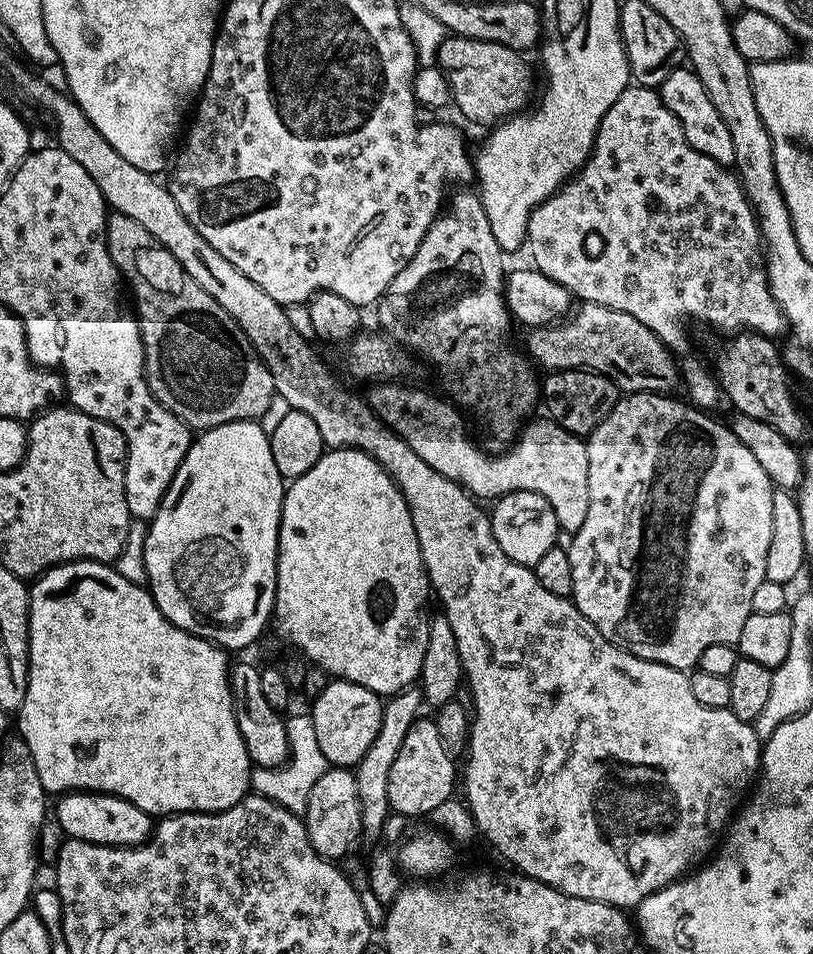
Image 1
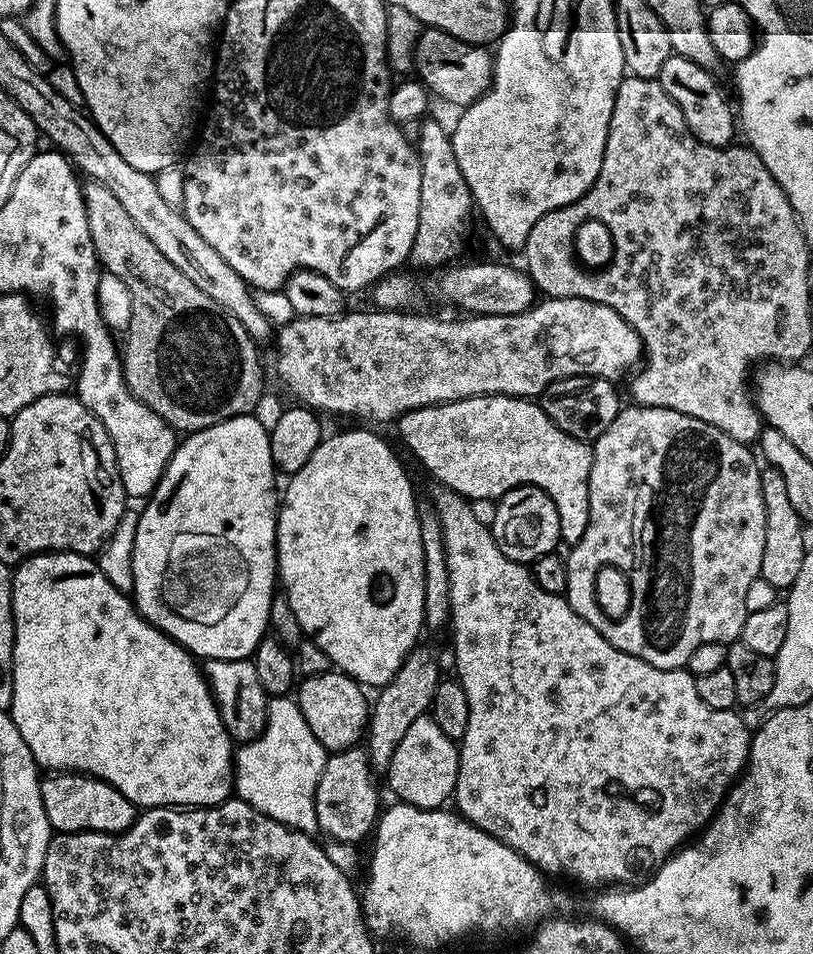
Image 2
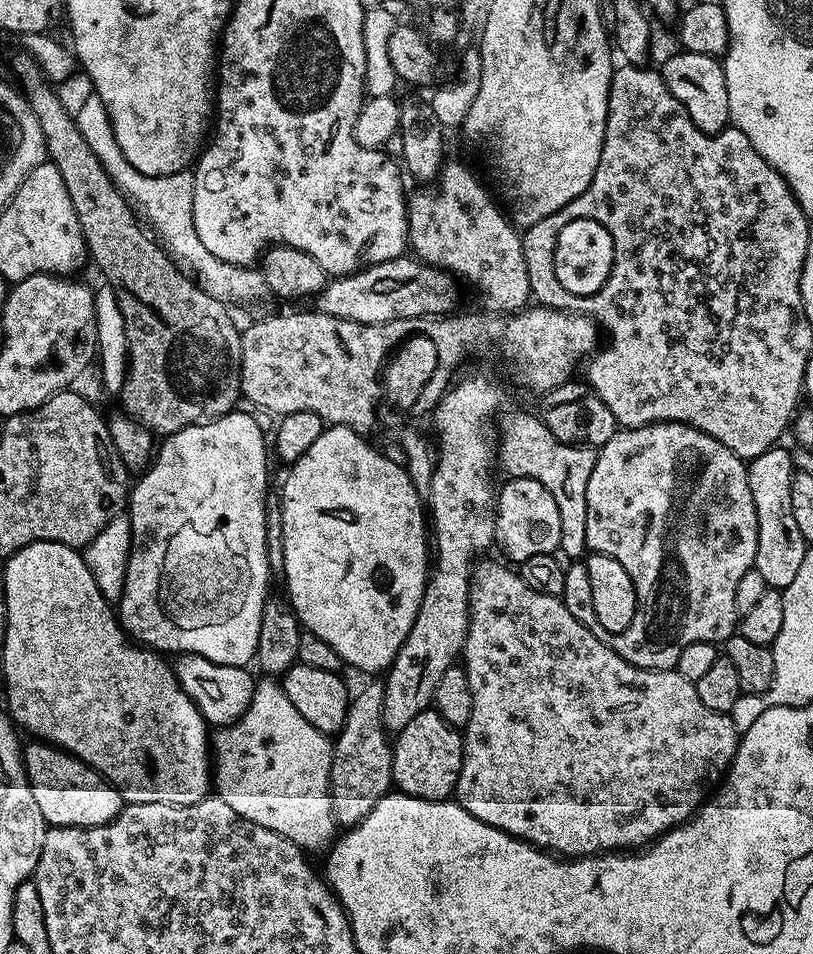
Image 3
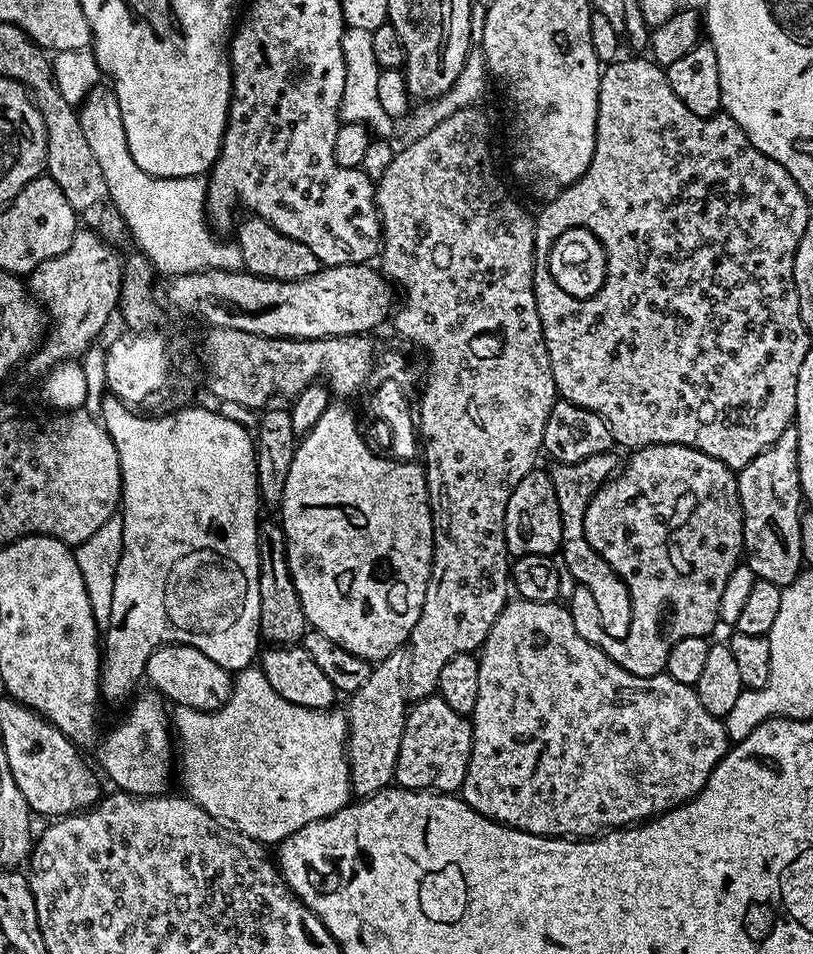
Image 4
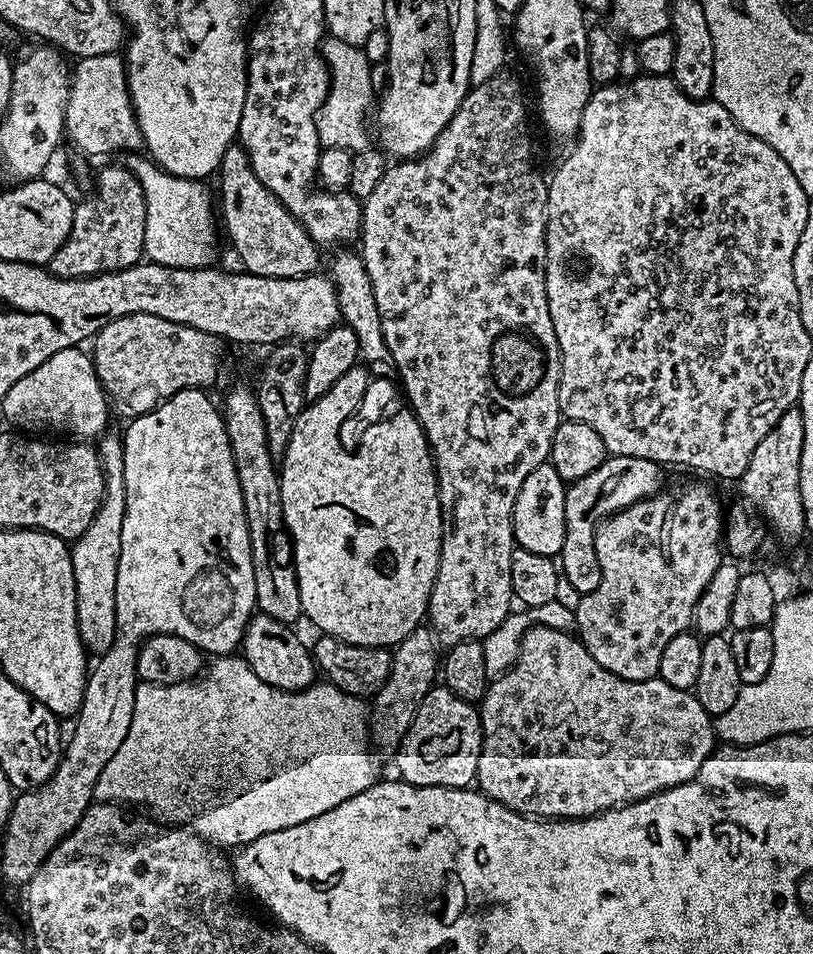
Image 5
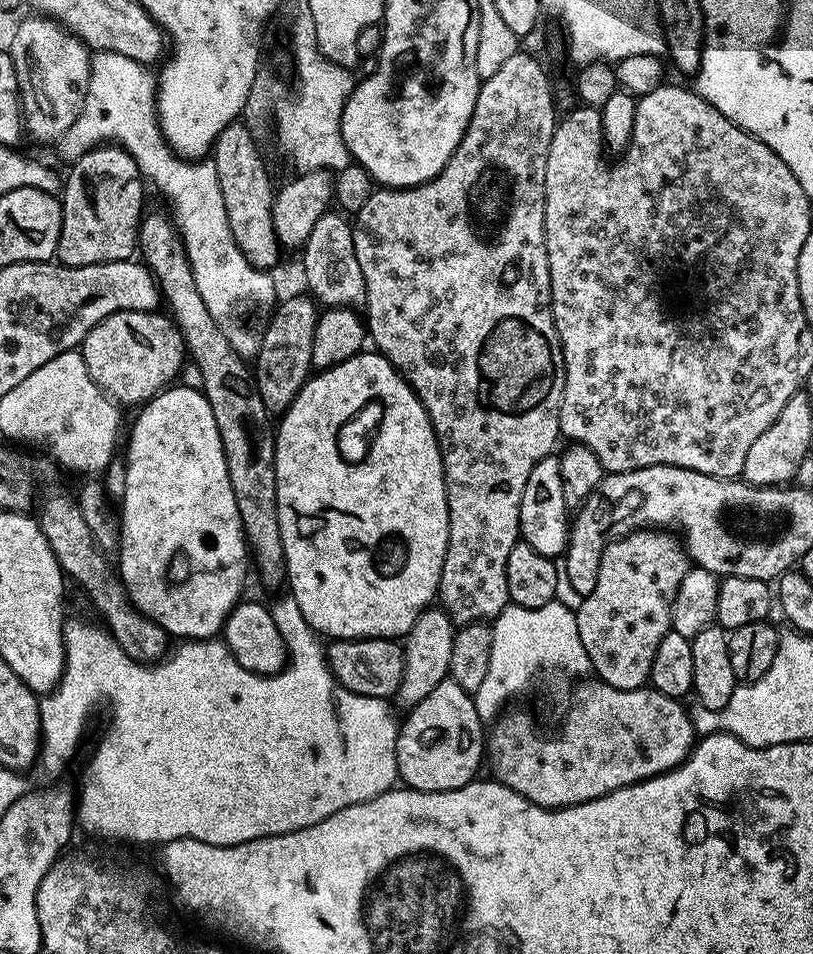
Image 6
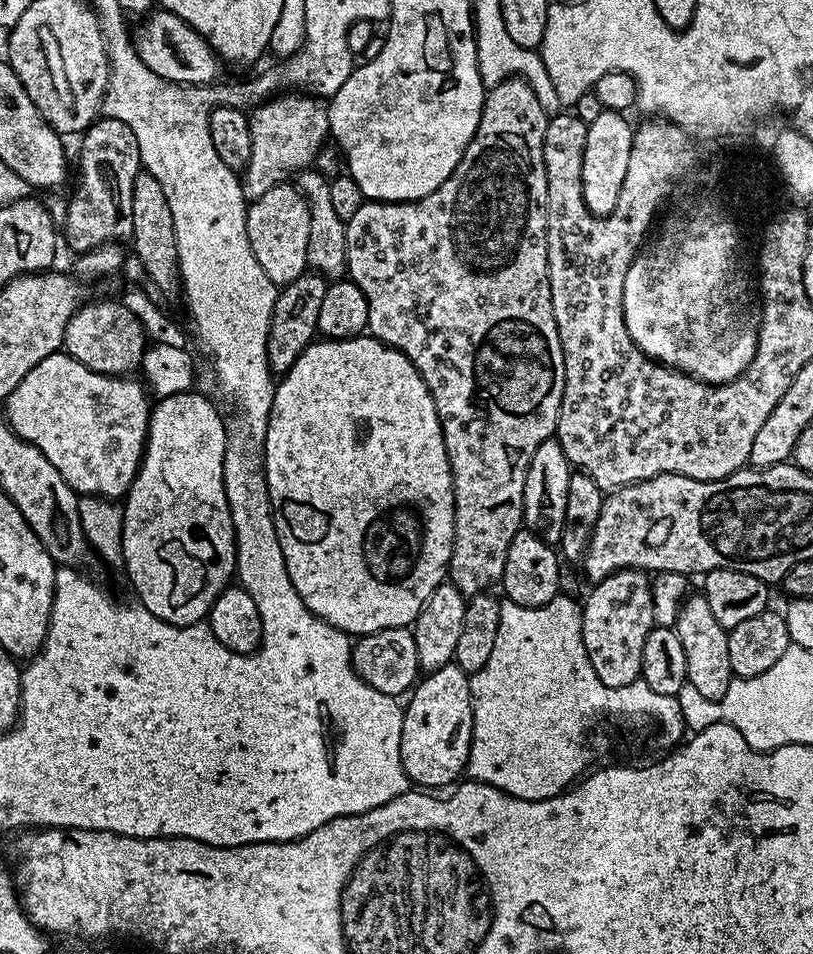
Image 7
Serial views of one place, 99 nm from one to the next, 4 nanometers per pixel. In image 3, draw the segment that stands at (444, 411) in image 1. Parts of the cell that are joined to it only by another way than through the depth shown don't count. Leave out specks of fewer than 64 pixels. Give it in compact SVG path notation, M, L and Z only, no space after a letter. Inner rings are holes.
M512 412L504 421L498 424L498 468L505 472L505 477L515 478L525 476L534 478L550 490L554 502L558 502L558 514L560 515L560 546L559 551L565 552L568 558L580 558L586 552L586 482L590 482L590 470L594 470L597 449L581 446L579 444L564 444L550 430L539 415L528 412Z

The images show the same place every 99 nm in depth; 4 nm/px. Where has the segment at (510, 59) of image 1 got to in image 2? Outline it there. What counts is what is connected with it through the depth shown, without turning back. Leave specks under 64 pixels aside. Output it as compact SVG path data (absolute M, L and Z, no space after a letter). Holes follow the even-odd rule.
M424 28L417 38L414 57L414 72L421 84L428 89L433 97L445 100L448 104L457 104L464 108L467 104L475 105L485 92L492 86L492 58L493 53L487 47L471 44L470 42L458 42L450 34L446 34L437 28Z

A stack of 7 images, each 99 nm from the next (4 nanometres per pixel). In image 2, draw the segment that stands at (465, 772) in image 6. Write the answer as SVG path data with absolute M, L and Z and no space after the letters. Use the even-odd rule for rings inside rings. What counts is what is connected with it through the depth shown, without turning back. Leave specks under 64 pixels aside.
M425 714L414 718L402 742L398 742L398 750L394 750L394 758L390 758L386 773L388 788L396 795L397 801L412 804L415 808L443 809L447 805L444 803L453 799L459 765L457 741L446 738L431 714Z

